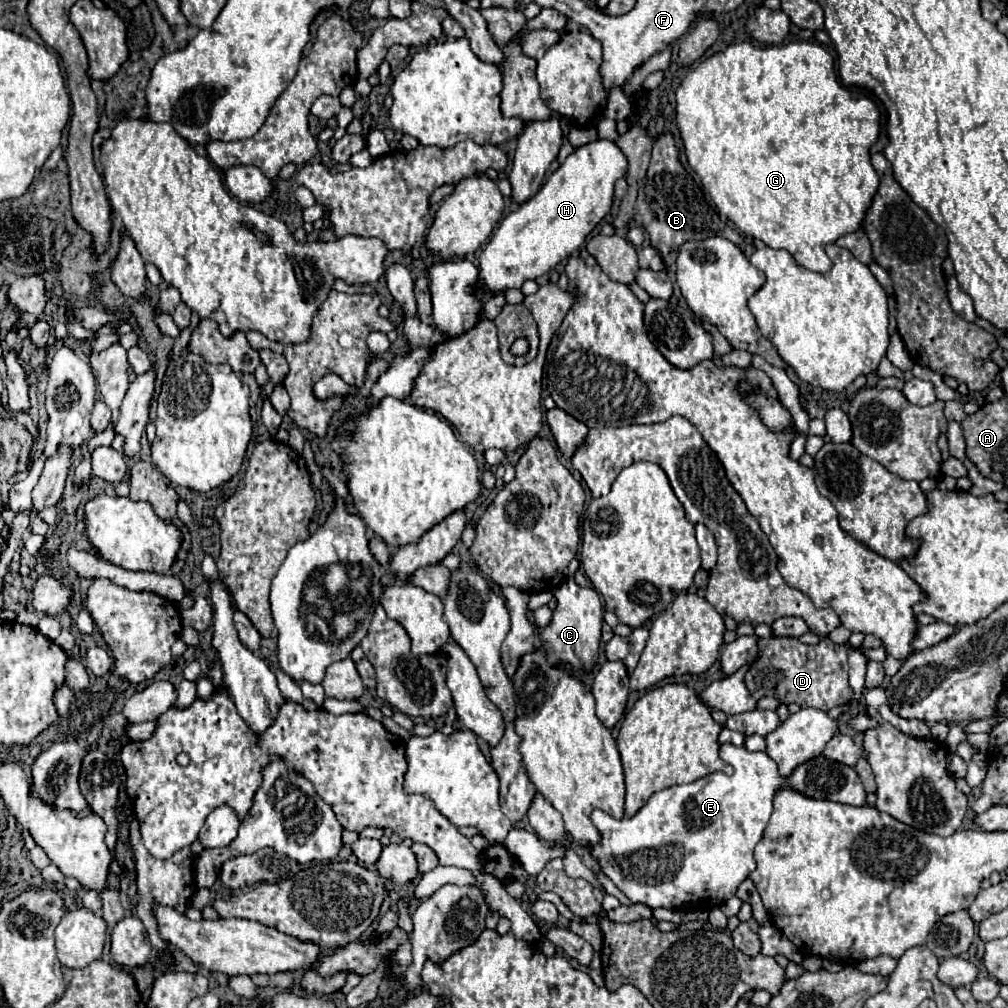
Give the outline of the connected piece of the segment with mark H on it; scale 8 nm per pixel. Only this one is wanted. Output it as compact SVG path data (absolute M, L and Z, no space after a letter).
M598 139L576 147L548 177L540 191L498 225L480 255L480 289L506 293L510 287L522 287L526 279L536 279L548 273L572 255L610 211L614 183L626 175L626 169L628 159L616 141Z

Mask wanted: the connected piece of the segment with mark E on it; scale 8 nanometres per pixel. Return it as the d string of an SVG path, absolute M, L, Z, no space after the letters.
M732 743L720 745L720 757L728 763L734 773L726 775L724 771L710 773L688 785L674 785L664 791L658 791L650 801L634 815L614 819L602 809L594 809L590 815L592 825L600 833L600 841L590 845L590 853L600 865L600 871L632 901L644 903L652 909L668 907L716 907L728 901L738 885L756 869L754 847L764 837L766 825L772 815L772 801L776 789L782 785L776 763L766 753L752 753L746 747L736 747Z

